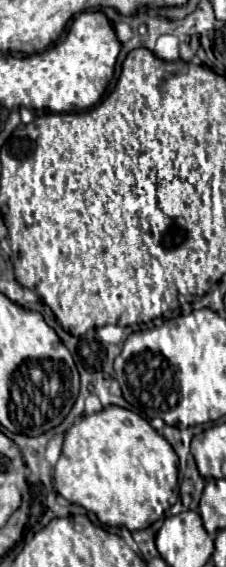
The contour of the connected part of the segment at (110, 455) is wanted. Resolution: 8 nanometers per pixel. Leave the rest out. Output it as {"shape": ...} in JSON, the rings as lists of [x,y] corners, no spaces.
{"shape":[[[110,405],[98,413],[82,415],[78,423],[66,431],[62,455],[54,467],[54,487],[70,503],[82,505],[92,511],[100,523],[116,527],[122,525],[130,531],[146,529],[176,503],[178,499],[178,459],[172,451],[172,445],[156,431],[152,425],[142,419],[138,413],[132,413],[124,407]]]}

